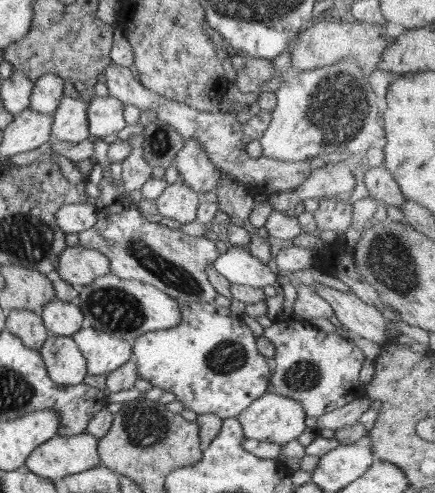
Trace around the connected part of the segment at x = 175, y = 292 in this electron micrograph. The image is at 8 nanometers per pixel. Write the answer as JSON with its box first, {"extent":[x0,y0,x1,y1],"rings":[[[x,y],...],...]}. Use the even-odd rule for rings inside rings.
{"extent":[78,199,223,305],"rings":[[[127,199],[103,207],[97,216],[97,222],[90,229],[78,234],[79,244],[106,255],[114,277],[153,285],[180,305],[188,302],[214,303],[217,292],[204,269],[219,256],[223,246],[206,236],[194,237],[180,229],[150,222],[140,214],[135,202]]]}

